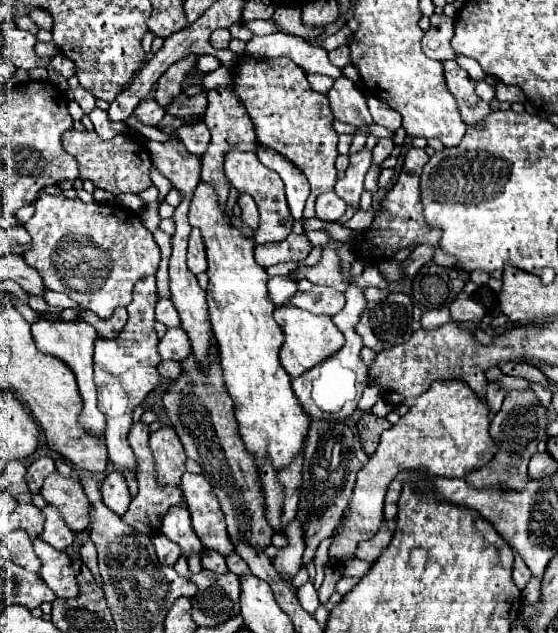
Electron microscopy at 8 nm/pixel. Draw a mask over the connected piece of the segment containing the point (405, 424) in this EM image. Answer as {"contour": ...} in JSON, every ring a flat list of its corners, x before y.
{"contour":[[435,381,413,407,387,431,381,433,377,451,357,473,349,513,341,521,341,531,329,547,329,557,353,557,359,541,375,535,383,521,383,499,387,485,401,471,421,471,433,477,463,479,475,467,489,463,497,453,497,445,489,435,489,405,463,381]]}

